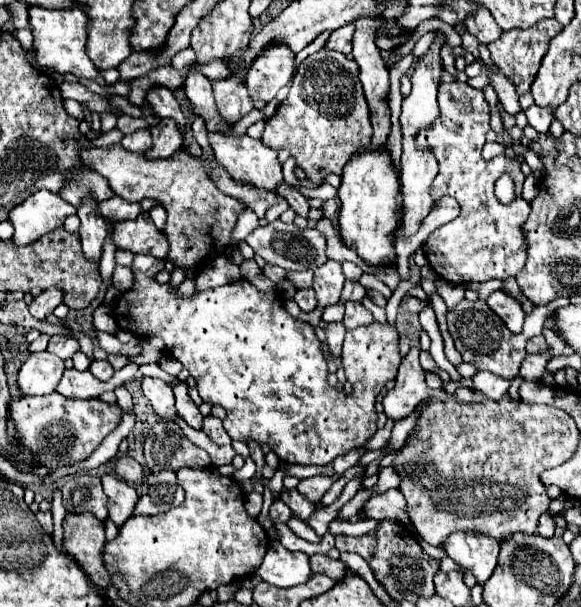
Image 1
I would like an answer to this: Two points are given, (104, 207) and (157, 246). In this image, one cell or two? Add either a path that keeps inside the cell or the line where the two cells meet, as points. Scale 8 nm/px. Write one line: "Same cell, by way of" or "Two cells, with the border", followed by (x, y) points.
Two cells, with the border (115, 223), (135, 220), (135, 218), (137, 218), (139, 214), (142, 214), (142, 211)

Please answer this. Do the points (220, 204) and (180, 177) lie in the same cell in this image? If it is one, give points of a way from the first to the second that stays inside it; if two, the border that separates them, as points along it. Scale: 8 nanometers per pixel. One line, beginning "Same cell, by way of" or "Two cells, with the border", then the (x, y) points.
Same cell, by way of (216, 195)

